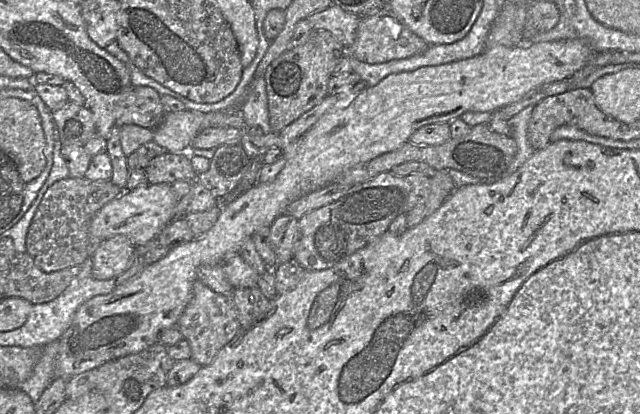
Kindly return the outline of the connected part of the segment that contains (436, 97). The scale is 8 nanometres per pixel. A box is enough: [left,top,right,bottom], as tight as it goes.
[56,39,594,380]

